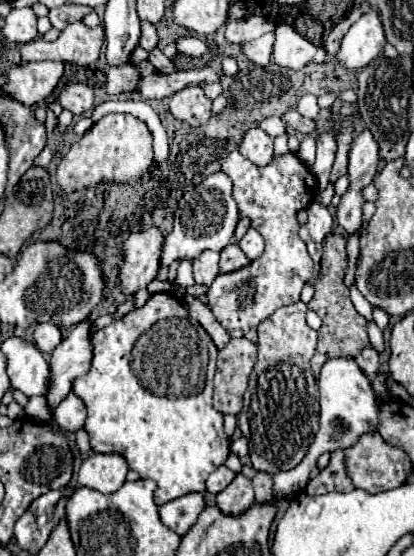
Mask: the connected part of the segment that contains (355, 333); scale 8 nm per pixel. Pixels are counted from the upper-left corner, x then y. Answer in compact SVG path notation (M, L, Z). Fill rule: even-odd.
M327 234L325 236L321 270L319 270L319 276L317 276L315 284L313 284L315 286L315 296L307 304L309 310L313 310L323 320L323 326L319 328L317 350L315 350L315 356L311 358L311 370L313 370L315 376L319 376L319 370L321 370L325 360L337 358L337 356L353 358L369 342L369 338L367 338L367 322L365 322L365 318L361 314L357 314L357 310L355 310L355 306L353 306L353 302L349 298L349 290L343 284L343 274L345 274L345 266L347 266L345 244L347 244L347 240L343 236L339 236L339 234Z

